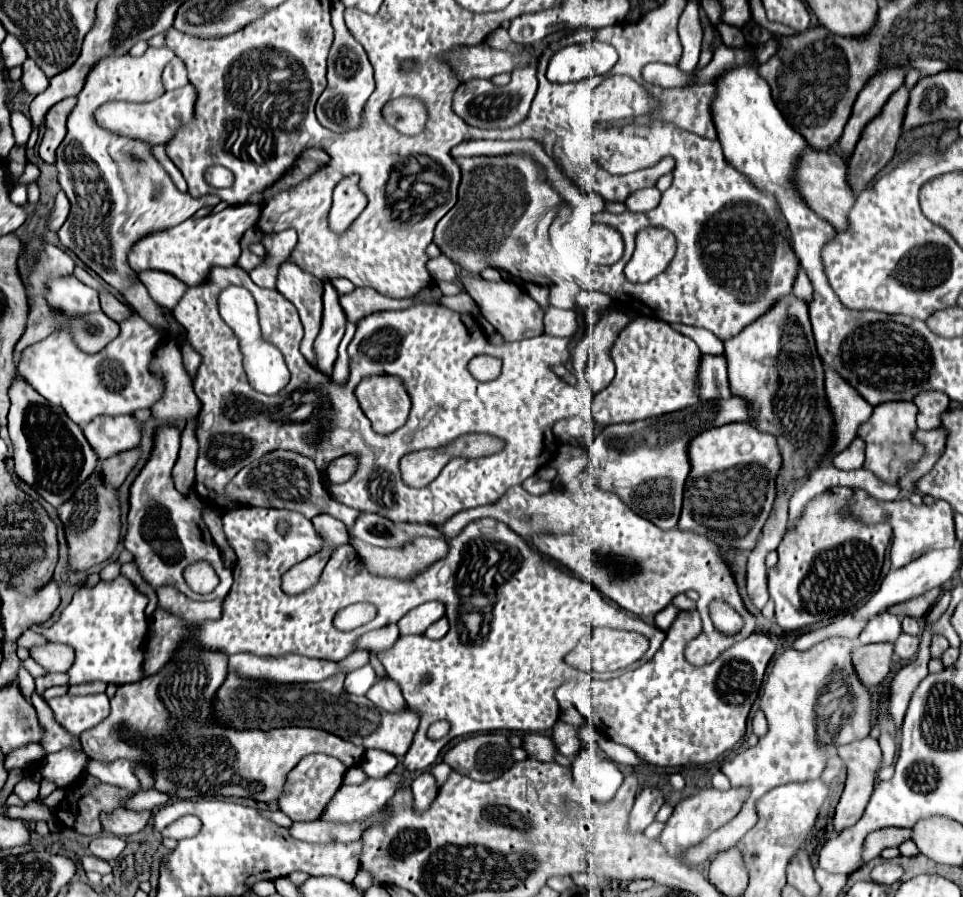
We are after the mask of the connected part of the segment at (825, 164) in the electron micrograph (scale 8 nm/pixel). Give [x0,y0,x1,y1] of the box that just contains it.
[797,149,857,231]

